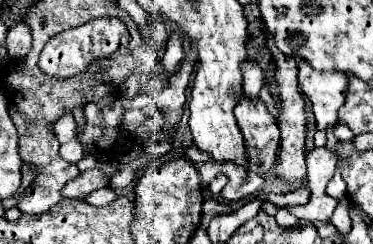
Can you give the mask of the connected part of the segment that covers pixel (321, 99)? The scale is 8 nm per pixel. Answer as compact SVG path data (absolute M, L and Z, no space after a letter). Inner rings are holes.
M297 61L299 67L299 87L303 95L311 101L317 119L317 129L333 127L337 119L339 105L347 93L347 77L341 71L317 71L307 61Z

